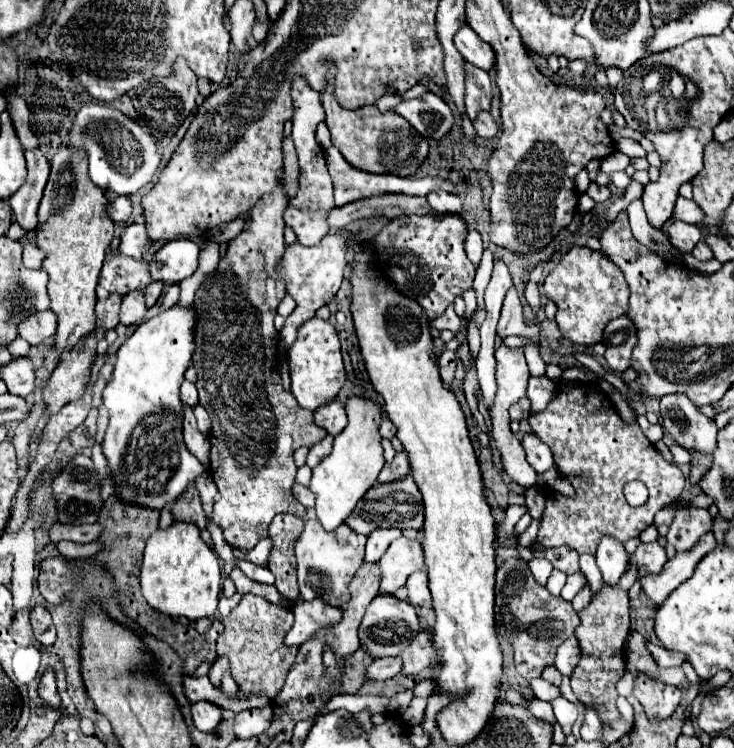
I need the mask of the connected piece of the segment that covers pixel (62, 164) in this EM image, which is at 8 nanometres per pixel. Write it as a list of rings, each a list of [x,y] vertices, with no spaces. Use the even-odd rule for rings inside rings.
[[[60,147],[52,157],[52,171],[38,209],[36,227],[36,247],[46,253],[42,269],[50,275],[50,309],[58,317],[58,329],[54,335],[54,349],[58,355],[72,351],[82,337],[94,331],[96,285],[106,249],[114,235],[114,223],[104,213],[106,203],[106,191],[88,183],[88,161],[84,155],[68,155],[68,151]]]

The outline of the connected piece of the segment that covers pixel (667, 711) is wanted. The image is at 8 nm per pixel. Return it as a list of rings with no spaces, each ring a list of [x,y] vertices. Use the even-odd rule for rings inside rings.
[[[638,673],[636,677],[636,687],[634,687],[634,697],[642,703],[646,717],[650,723],[660,723],[668,719],[678,703],[680,703],[682,691],[674,685],[666,685],[660,681],[654,681],[646,677],[644,673]]]

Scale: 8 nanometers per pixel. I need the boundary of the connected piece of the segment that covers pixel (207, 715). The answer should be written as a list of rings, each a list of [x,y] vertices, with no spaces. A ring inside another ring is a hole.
[[[196,701],[192,705],[192,721],[200,731],[212,731],[220,723],[222,709],[210,701]]]

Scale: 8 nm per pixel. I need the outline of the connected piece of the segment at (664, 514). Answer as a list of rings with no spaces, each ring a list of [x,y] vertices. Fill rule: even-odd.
[[[681,498],[677,499],[677,504],[676,501],[673,502],[674,508],[666,507],[657,512],[657,514],[654,517],[654,524],[657,527],[660,536],[666,536],[668,533],[668,529],[672,523],[672,520],[674,518],[674,513],[678,509],[680,503],[683,503],[684,500]]]

